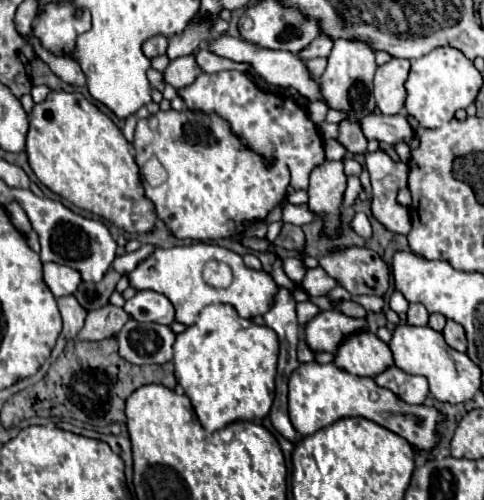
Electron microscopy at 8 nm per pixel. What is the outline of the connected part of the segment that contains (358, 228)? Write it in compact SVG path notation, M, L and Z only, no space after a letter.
M356 213L356 217L352 219L352 227L354 227L354 231L356 231L358 235L362 235L362 237L366 237L366 239L372 235L372 227L370 227L368 217L366 217L364 213Z

